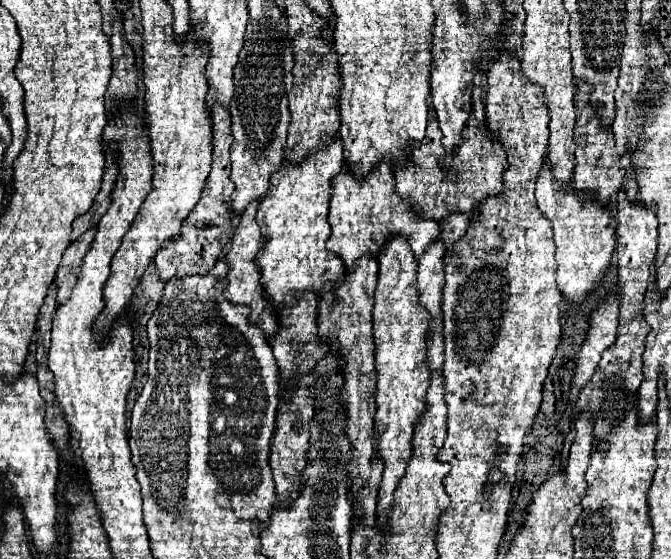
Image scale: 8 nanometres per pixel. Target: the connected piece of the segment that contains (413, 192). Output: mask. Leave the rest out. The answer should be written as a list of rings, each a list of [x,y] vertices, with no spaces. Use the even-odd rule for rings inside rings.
[[[470,116],[464,128],[462,142],[456,146],[456,152],[444,152],[436,118],[430,118],[424,140],[412,144],[412,164],[406,168],[394,168],[396,194],[400,194],[400,198],[404,198],[408,204],[416,202],[416,208],[420,208],[416,210],[418,216],[444,224],[444,220],[456,212],[472,214],[482,200],[490,196],[502,196],[506,170],[508,160],[502,144],[492,140],[486,132],[486,126],[478,126],[474,116]]]

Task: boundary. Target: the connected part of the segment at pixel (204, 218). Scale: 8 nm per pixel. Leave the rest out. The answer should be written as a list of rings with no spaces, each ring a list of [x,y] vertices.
[[[216,108],[216,112],[212,112],[212,122],[214,122],[212,124],[212,144],[214,144],[212,170],[210,170],[210,176],[206,178],[206,186],[202,190],[200,202],[182,222],[180,234],[166,240],[164,248],[154,258],[158,276],[164,284],[176,276],[194,276],[194,274],[204,276],[206,272],[210,272],[218,262],[232,234],[232,222],[230,222],[232,214],[228,212],[228,200],[230,200],[230,194],[234,192],[230,182],[230,154],[228,154],[232,146],[230,112],[224,112],[224,108]]]

